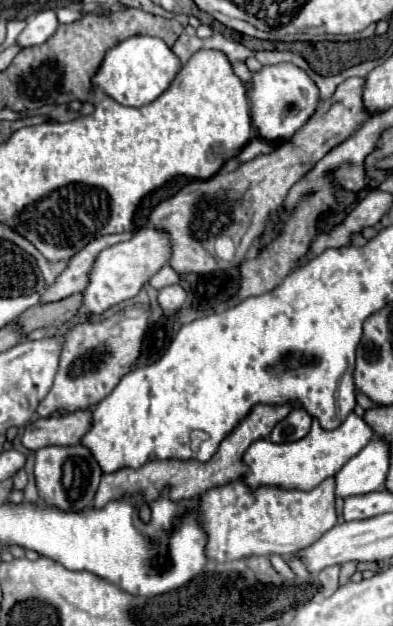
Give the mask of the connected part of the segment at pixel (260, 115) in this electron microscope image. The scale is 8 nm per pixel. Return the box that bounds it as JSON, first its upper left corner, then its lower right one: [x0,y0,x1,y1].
[245,63,320,143]

